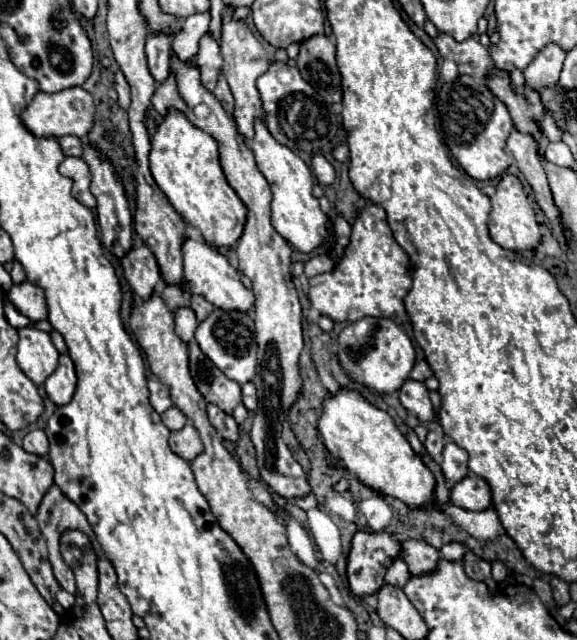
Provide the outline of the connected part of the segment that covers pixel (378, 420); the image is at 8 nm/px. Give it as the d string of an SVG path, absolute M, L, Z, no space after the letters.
M340 388L322 400L318 432L322 434L324 444L340 456L346 470L364 486L384 490L386 496L398 498L408 506L424 508L426 504L432 504L432 484L436 484L432 472L428 472L420 456L408 448L408 440L404 440L390 414L372 406L358 390Z

